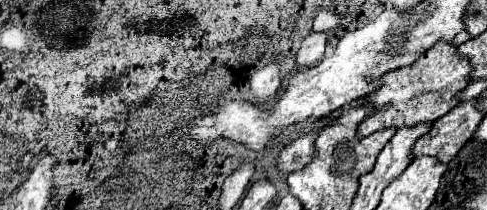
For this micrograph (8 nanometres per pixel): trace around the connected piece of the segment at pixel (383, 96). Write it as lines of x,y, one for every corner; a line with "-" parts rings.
440,41
426,51
410,67
394,69
382,75
382,85
366,95
366,105
374,105
374,115
368,115
358,125
358,137
366,137
386,127
414,127
418,123
432,123
456,107
456,93
470,83
470,63
456,53
450,41

